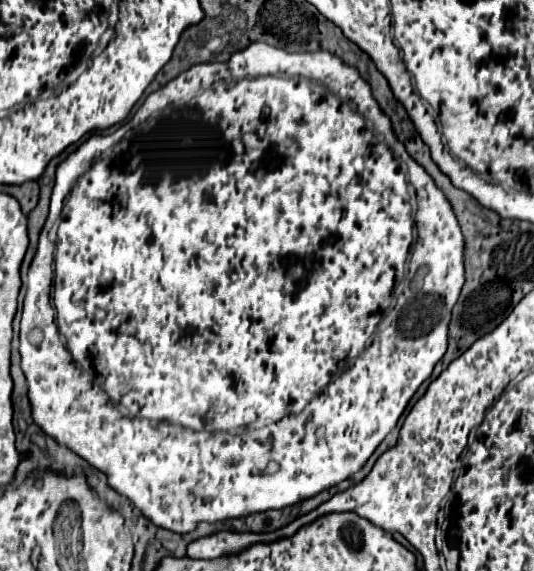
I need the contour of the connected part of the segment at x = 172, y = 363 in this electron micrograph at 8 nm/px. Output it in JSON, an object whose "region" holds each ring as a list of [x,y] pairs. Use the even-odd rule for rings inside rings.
{"region":[[[255,42],[241,52],[235,52],[229,62],[191,66],[175,80],[149,94],[143,104],[145,106],[141,106],[137,114],[117,132],[111,136],[91,136],[91,140],[81,144],[77,152],[56,168],[48,217],[28,271],[19,352],[21,370],[29,382],[33,420],[41,426],[41,430],[101,470],[107,476],[109,486],[129,498],[153,524],[185,534],[203,520],[217,522],[247,516],[251,512],[281,510],[335,486],[365,464],[365,460],[397,424],[415,390],[431,376],[433,366],[447,350],[451,308],[455,306],[465,282],[463,234],[447,198],[395,138],[389,118],[383,116],[371,96],[369,84],[355,68],[343,64],[329,52],[319,50],[289,54],[265,42]],[[373,128],[381,130],[377,136],[383,136],[385,144],[377,140]],[[409,182],[415,186],[417,194],[417,216],[423,216],[425,280],[419,290],[411,288],[411,282],[405,282],[405,264],[415,226],[407,194]],[[60,215],[61,224],[54,245],[48,238],[48,232]],[[397,284],[403,284],[403,292],[399,292],[393,304],[393,288]],[[381,312],[383,334],[375,334]],[[31,332],[39,332],[39,342],[29,340]],[[271,462],[277,464],[275,472],[267,472],[267,464]]]}

